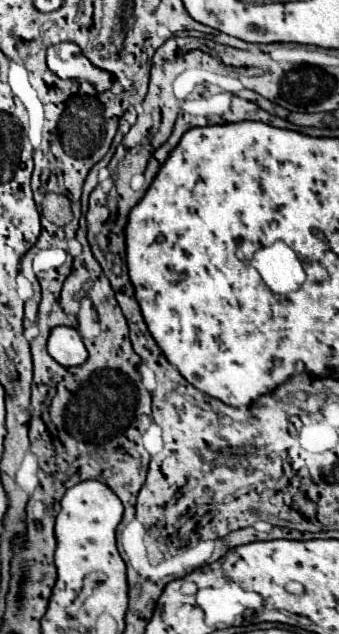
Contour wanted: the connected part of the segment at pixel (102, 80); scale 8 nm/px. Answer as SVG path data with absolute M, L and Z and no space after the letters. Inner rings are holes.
M74 43L50 45L46 61L50 71L61 79L88 79L98 91L106 91L110 87L110 75L92 67L92 63L88 63L80 47Z

